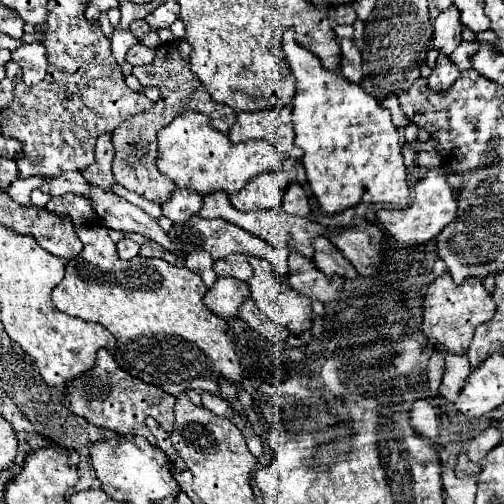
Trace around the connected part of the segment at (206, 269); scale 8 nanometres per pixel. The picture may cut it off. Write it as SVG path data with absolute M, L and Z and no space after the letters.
M197 251L197 253L187 255L185 257L185 267L195 271L207 283L207 287L211 287L215 283L215 279L217 279L217 275L213 271L213 259L211 259L211 255L207 251Z

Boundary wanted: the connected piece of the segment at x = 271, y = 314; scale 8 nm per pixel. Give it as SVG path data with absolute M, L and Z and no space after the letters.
M247 255L249 259L249 265L253 267L253 277L249 279L249 289L251 289L251 297L255 301L255 305L267 313L267 317L277 325L277 323L283 323L285 327L289 327L291 333L301 333L305 329L309 329L309 321L311 321L311 299L307 295L301 295L299 291L295 291L291 285L287 285L285 281L281 281L271 265L261 259L261 257L255 257L255 255Z

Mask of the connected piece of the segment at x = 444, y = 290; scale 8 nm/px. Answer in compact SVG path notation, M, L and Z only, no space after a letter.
M449 273L439 275L425 293L425 313L423 313L423 333L431 341L431 347L441 347L443 351L461 351L469 349L473 331L477 325L493 317L495 303L491 293L485 291L479 277L469 277L461 285L455 285Z

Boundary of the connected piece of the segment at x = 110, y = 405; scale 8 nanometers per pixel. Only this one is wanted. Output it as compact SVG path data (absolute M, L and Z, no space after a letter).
M99 349L97 363L87 373L71 379L65 385L63 405L69 411L77 413L79 417L87 419L87 423L91 423L91 425L111 429L117 435L141 435L151 445L155 443L155 437L145 423L147 417L153 417L167 433L171 433L173 425L175 425L175 417L173 417L175 397L165 393L161 387L153 387L153 385L125 373L115 363L115 359L111 357L111 353L107 349Z

